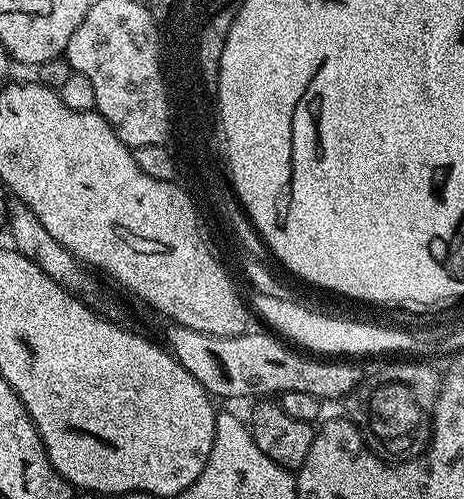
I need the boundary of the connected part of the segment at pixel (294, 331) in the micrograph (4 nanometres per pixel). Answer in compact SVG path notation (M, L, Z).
M253 291L251 295L251 311L255 315L257 312L277 337L324 358L364 358L364 348L386 348L390 354L400 354L400 344L408 344L408 337L412 333L407 331L405 336L396 336L396 326L383 328L380 324L343 320L340 316L323 316L322 313L315 312L314 309L307 308L296 300L287 300L284 294L274 295Z

